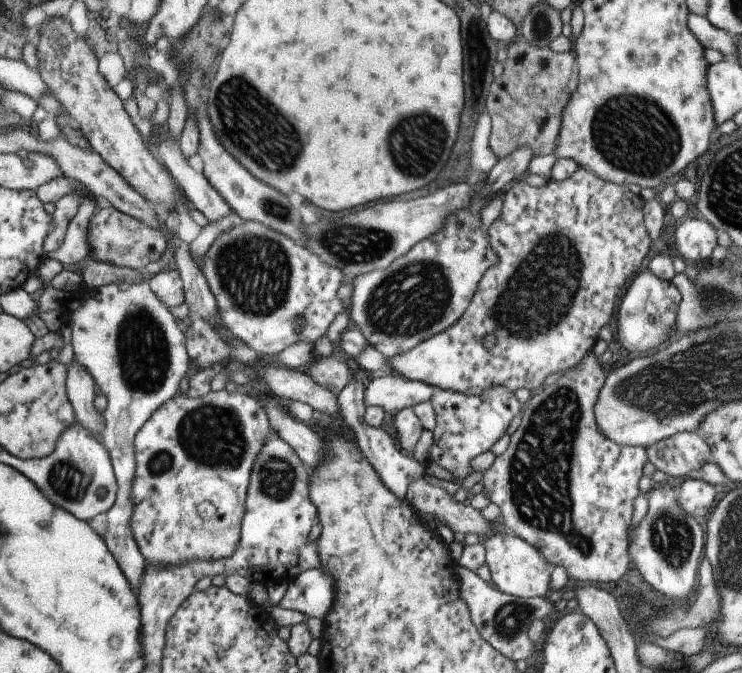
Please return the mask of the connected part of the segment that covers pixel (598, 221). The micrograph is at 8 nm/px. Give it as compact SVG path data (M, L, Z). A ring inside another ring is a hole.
M578 169L571 174L571 177L563 181L555 181L550 178L545 185L539 188L533 188L518 181L512 183L506 192L501 191L500 193L503 195L503 202L501 202L499 216L486 229L486 238L495 256L494 264L485 270L485 273L477 282L469 305L454 324L433 337L423 340L408 352L396 355L389 360L394 374L403 375L409 381L427 384L431 388L448 389L463 395L480 396L488 388L494 387L508 389L511 393L519 388L524 388L533 393L538 388L543 388L541 386L547 376L556 372L565 372L565 370L571 371L581 363L581 360L592 350L596 339L598 339L599 330L602 330L605 324L614 320L617 304L623 296L623 292L625 292L630 280L646 264L648 256L652 253L642 220L644 201L639 196L629 192L627 187L603 181L587 170ZM488 335L492 335L494 339L494 344L490 349L486 349L484 346L484 339Z

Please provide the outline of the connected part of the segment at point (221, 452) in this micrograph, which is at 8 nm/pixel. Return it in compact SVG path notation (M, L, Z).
M209 391L199 398L178 393L134 437L134 510L130 526L144 564L174 565L189 559L219 559L236 548L251 466L262 444L275 436L258 400L239 392Z

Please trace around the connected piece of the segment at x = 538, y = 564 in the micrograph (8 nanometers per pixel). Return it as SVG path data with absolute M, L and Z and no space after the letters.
M506 530L483 538L480 542L485 549L484 563L491 573L491 581L501 593L513 597L524 597L525 599L545 598L547 590L553 584L551 581L552 567L547 564L535 547Z

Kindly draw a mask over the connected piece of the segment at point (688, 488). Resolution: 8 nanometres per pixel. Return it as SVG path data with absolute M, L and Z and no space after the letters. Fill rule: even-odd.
M686 478L676 492L676 504L687 517L693 519L709 515L709 508L712 509L718 499L714 486L701 480Z

